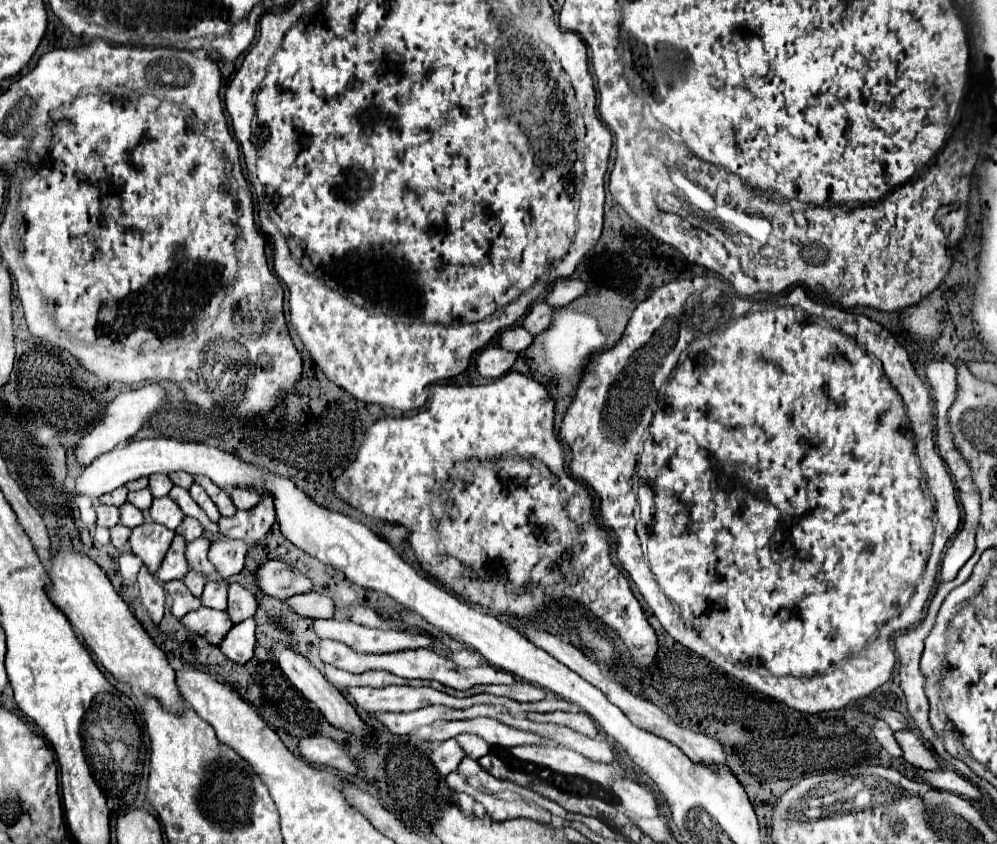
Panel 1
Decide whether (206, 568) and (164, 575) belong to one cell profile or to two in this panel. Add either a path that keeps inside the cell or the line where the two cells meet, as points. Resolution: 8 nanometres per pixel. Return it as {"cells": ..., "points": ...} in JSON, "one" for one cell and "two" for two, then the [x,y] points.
{"cells":"two","points":[[188,542],[186,546],[185,555],[188,559],[190,569]]}

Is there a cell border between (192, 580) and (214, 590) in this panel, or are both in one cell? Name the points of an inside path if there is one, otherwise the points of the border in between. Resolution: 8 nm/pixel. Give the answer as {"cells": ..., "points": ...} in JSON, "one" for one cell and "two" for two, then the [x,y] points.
{"cells":"two","points":[[201,598],[205,585],[208,583],[209,579]]}

